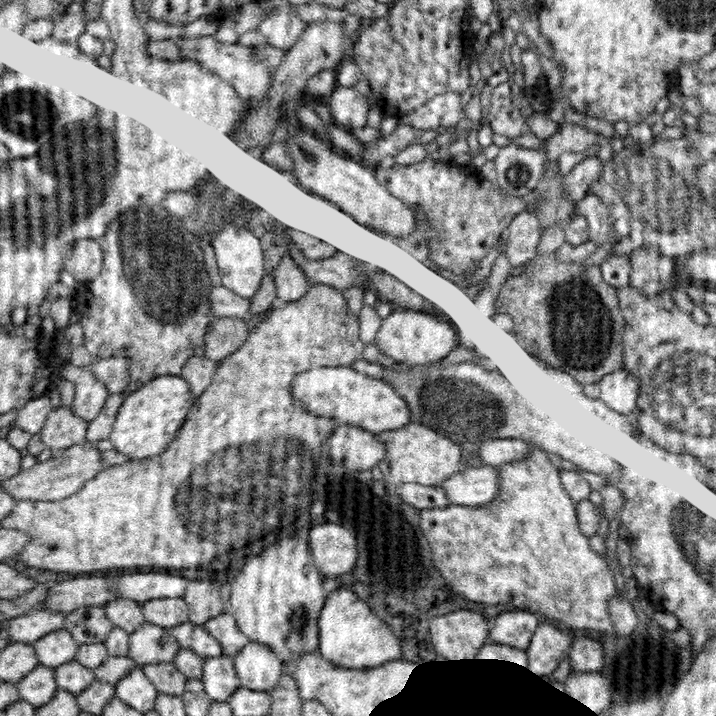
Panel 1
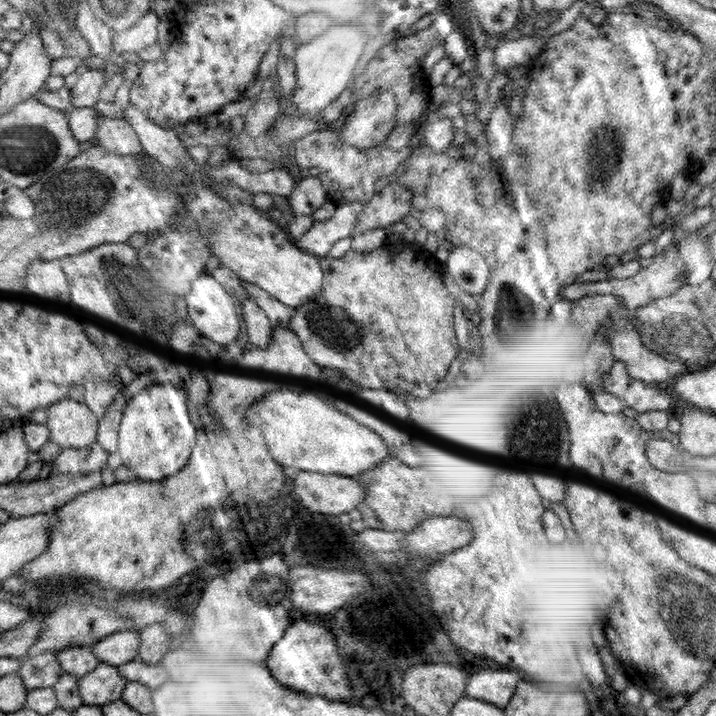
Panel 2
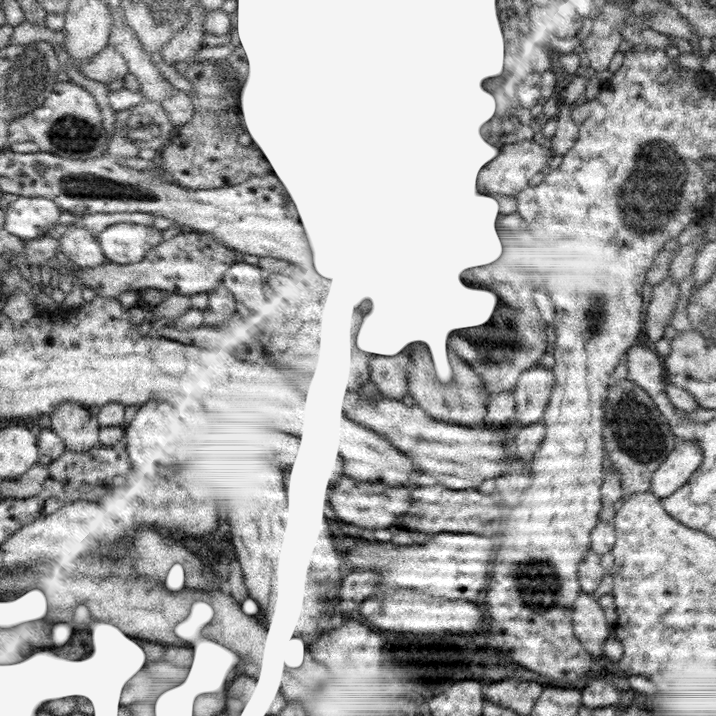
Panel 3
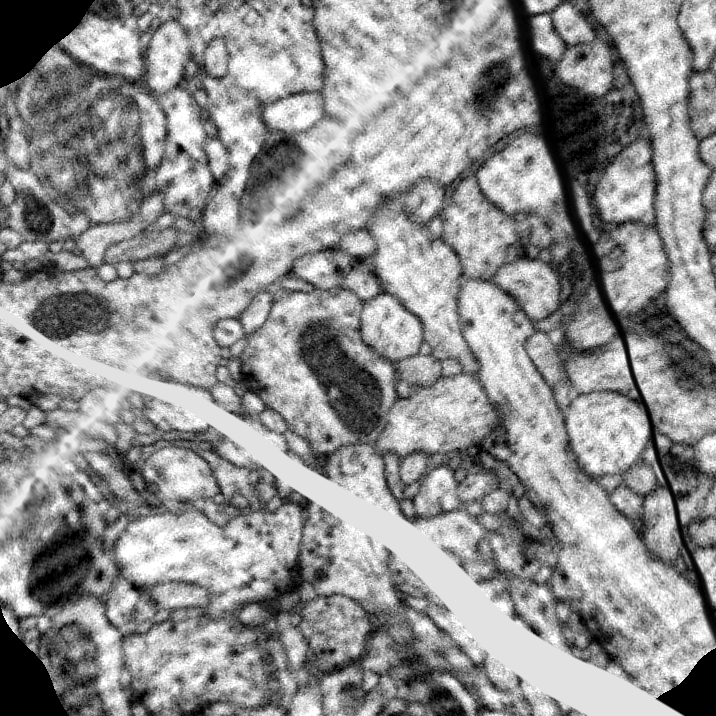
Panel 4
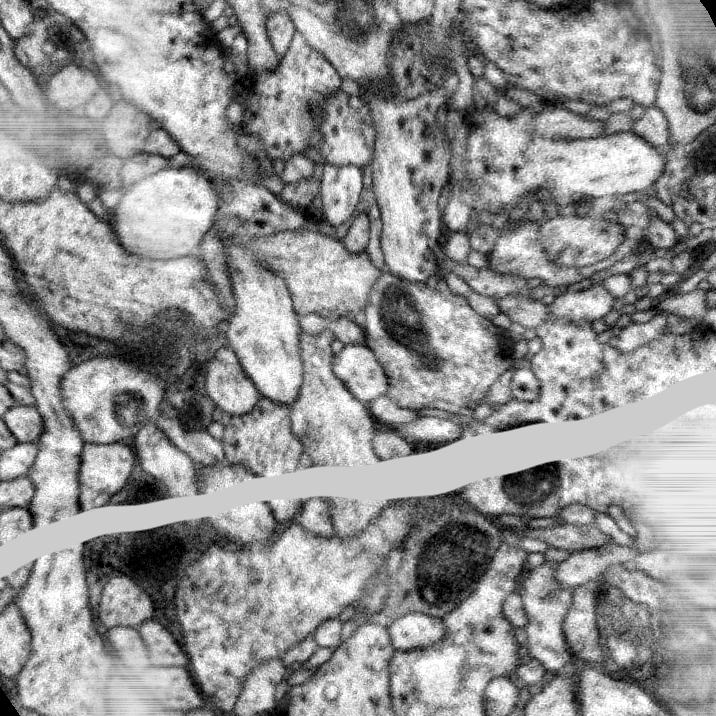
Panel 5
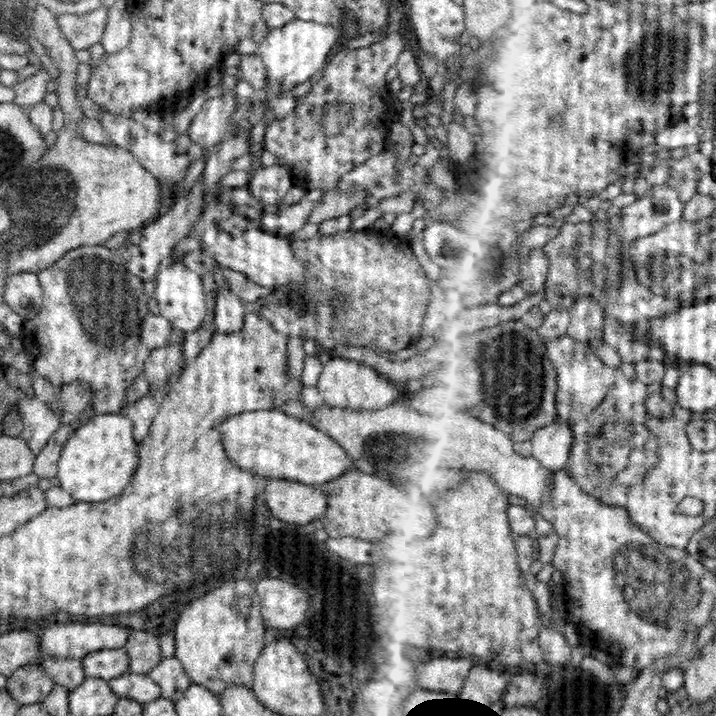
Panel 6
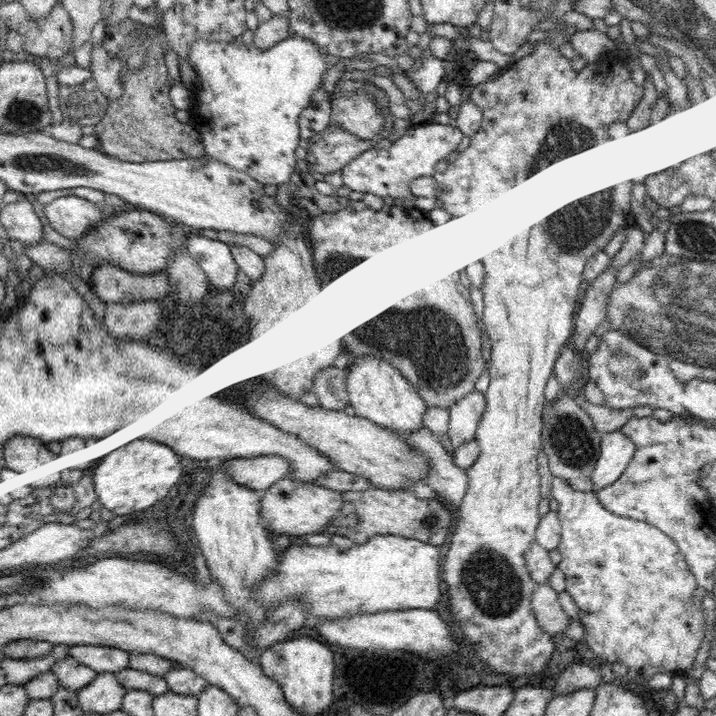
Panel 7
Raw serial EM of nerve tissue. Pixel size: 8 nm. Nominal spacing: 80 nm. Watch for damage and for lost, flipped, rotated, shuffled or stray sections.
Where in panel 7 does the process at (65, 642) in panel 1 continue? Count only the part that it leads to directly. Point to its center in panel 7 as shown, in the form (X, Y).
(10, 703)

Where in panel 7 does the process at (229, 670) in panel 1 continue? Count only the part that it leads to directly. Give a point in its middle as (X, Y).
(172, 711)

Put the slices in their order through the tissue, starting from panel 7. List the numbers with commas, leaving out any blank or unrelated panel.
7, 3, 4, 5, 2, 6, 1

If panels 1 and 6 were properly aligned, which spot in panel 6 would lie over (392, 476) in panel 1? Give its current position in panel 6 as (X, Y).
(339, 530)

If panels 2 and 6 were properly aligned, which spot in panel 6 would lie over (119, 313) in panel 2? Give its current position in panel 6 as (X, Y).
(85, 312)

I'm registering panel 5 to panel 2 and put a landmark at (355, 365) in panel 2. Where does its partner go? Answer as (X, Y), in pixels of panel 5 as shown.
(384, 342)

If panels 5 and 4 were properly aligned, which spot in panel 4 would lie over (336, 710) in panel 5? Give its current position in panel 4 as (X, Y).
(384, 15)

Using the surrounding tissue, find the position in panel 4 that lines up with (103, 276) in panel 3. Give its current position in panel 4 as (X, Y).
(532, 612)

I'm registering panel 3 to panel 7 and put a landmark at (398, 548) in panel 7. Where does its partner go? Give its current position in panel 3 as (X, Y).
(453, 540)

